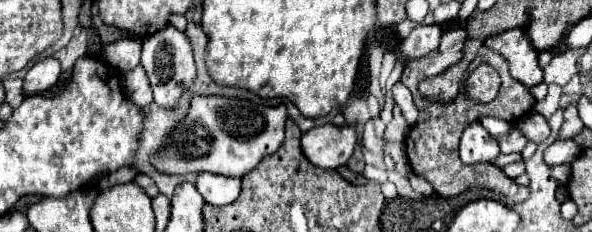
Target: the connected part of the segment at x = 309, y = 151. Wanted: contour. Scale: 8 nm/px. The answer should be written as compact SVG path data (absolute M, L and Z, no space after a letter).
M328 123L328 125L312 127L302 135L304 155L308 157L308 161L312 161L316 167L322 167L322 169L336 169L338 165L346 165L356 145L358 145L358 127L354 123L344 123L340 127Z

